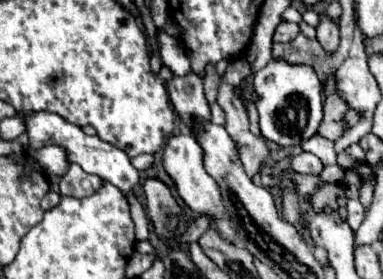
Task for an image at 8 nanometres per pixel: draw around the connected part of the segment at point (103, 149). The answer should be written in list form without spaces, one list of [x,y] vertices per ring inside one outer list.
[[[44,111],[44,113],[32,113],[32,115],[20,113],[20,115],[26,117],[26,125],[28,125],[28,147],[44,147],[44,143],[48,143],[48,139],[52,139],[52,143],[60,143],[60,147],[64,147],[64,151],[68,151],[70,163],[78,163],[86,173],[94,173],[94,175],[102,177],[104,181],[118,185],[118,189],[122,193],[132,191],[134,185],[140,181],[138,171],[130,163],[130,157],[124,155],[124,151],[120,151],[118,147],[104,143],[98,135],[86,135],[78,125],[72,125],[54,113]]]

